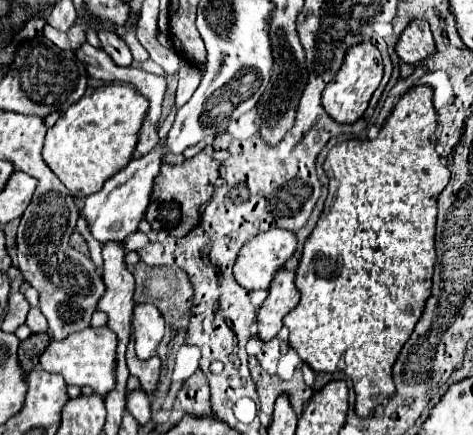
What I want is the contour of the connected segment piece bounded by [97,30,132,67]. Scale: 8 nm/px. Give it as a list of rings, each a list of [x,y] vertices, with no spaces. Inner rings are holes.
[[[100,30],[97,35],[101,43],[101,48],[110,55],[116,65],[122,67],[131,65],[131,52],[127,44],[116,34],[116,32]]]

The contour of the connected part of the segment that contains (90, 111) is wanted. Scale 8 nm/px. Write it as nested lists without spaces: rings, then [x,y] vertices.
[[[103,85],[91,95],[81,97],[77,105],[71,105],[47,131],[43,161],[75,197],[85,199],[87,195],[97,193],[109,177],[127,167],[147,113],[149,101],[131,85]]]

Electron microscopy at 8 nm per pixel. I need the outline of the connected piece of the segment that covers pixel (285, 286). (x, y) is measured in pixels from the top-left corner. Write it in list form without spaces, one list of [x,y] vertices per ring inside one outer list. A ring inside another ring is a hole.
[[[281,269],[277,273],[273,285],[269,287],[269,295],[263,301],[257,313],[257,337],[265,343],[271,341],[279,329],[283,327],[283,317],[297,303],[297,287],[295,287],[295,271]]]

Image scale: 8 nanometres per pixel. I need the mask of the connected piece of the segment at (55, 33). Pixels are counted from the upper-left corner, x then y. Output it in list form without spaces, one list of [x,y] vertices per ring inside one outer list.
[[[45,25],[45,27],[43,27],[43,35],[45,35],[55,47],[59,47],[59,49],[69,49],[67,33],[63,33],[63,31],[59,31],[59,29],[51,27],[51,25]]]

